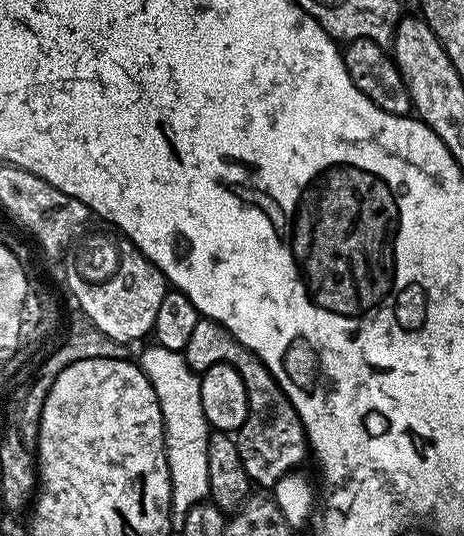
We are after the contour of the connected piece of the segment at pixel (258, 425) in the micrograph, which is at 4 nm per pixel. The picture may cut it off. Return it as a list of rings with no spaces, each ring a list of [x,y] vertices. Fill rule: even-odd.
[[[200,317],[199,323],[193,328],[193,333],[189,335],[189,344],[185,344],[183,355],[189,368],[197,372],[222,362],[237,368],[247,389],[249,411],[249,424],[237,432],[237,441],[241,452],[241,464],[245,464],[245,472],[249,472],[251,481],[256,487],[274,487],[285,475],[298,471],[299,465],[306,458],[308,461],[307,434],[303,431],[303,425],[293,404],[269,372],[269,368],[265,368],[260,358],[249,348],[245,348],[245,344],[237,341],[224,326],[211,318]]]

